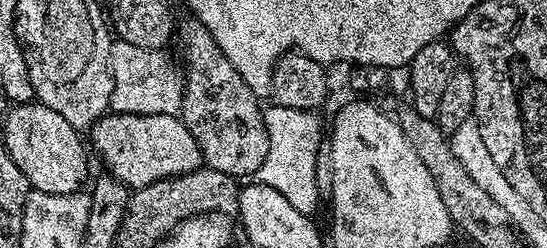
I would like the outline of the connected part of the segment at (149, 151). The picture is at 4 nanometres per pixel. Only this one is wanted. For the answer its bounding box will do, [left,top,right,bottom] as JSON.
[91,113,204,190]

